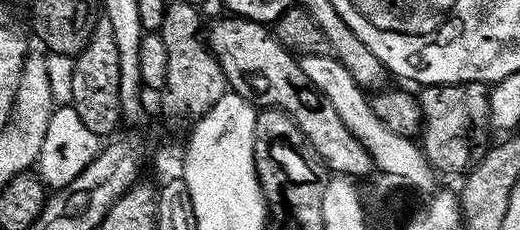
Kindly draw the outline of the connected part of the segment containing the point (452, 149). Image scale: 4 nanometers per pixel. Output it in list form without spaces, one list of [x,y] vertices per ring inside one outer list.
[[[457,82],[453,86],[422,86],[419,101],[423,125],[419,145],[434,171],[464,176],[491,145],[490,87],[483,82]]]

